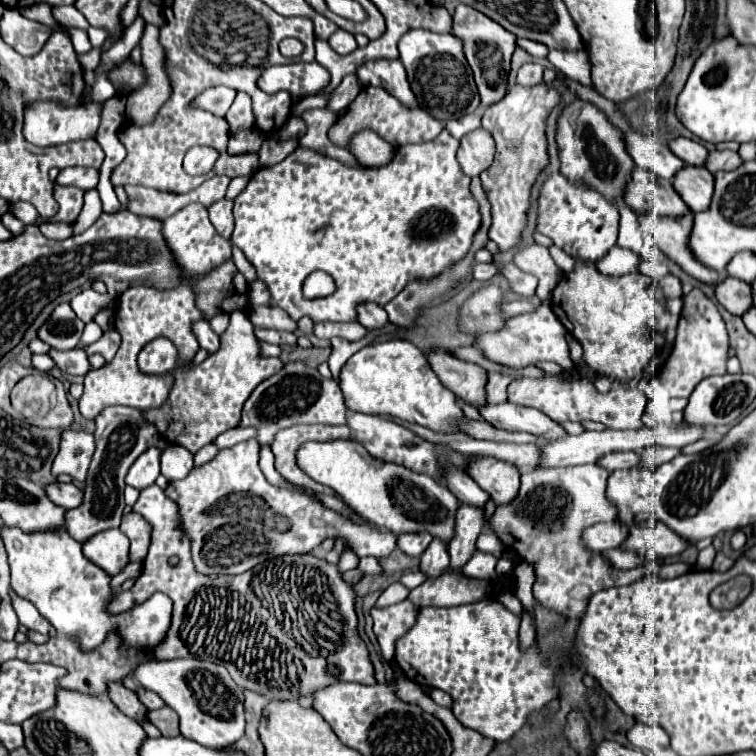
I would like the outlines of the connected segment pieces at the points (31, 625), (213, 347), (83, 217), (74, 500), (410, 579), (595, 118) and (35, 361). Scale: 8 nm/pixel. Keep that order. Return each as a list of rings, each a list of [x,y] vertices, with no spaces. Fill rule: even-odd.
[[[11,591],[9,595],[11,595],[13,607],[15,607],[17,615],[19,615],[19,623],[21,623],[21,625],[25,625],[27,629],[35,629],[35,631],[39,631],[39,633],[43,633],[43,635],[49,635],[49,637],[55,635],[53,625],[51,625],[51,629],[49,629],[49,621],[47,621],[45,617],[41,617],[29,601],[17,597],[13,591]],[[19,607],[21,607],[21,609],[19,609]]]
[[[203,319],[195,321],[195,323],[193,323],[193,333],[195,333],[199,345],[201,345],[203,349],[207,349],[209,353],[215,353],[215,351],[219,349],[219,335],[209,327],[207,321],[203,321]]]
[[[91,189],[91,191],[87,191],[85,193],[85,205],[83,205],[83,211],[81,211],[81,215],[77,217],[77,221],[75,221],[75,233],[81,233],[81,231],[85,231],[95,219],[97,219],[97,215],[99,215],[99,195],[97,195],[97,191],[95,189]]]
[[[51,483],[45,485],[45,493],[49,493],[49,499],[57,503],[63,509],[73,509],[81,503],[81,491],[73,483]]]
[[[405,571],[401,577],[399,577],[399,583],[405,585],[407,589],[415,589],[417,585],[421,585],[425,581],[427,575],[423,575],[421,571]]]
[[[575,99],[559,115],[555,139],[559,145],[561,173],[565,177],[583,179],[587,185],[601,191],[609,201],[615,201],[615,197],[623,197],[623,189],[635,163],[625,149],[621,133],[609,123],[603,111],[599,111],[589,101]]]
[[[33,355],[33,357],[31,357],[31,365],[33,365],[37,371],[49,371],[51,367],[55,367],[53,359],[49,359],[47,355]]]

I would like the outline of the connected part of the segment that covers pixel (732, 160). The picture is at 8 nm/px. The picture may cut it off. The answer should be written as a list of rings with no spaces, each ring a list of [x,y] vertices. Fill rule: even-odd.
[[[709,151],[709,163],[705,163],[705,169],[717,173],[717,171],[733,171],[739,165],[741,157],[735,151]]]

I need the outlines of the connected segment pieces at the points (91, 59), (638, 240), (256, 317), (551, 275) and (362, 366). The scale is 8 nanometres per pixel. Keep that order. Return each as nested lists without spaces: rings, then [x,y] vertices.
[[[93,47],[91,51],[87,51],[85,55],[77,55],[77,61],[81,63],[83,71],[89,71],[89,69],[97,69],[99,65],[99,59],[101,59],[101,47]]]
[[[619,199],[617,209],[621,213],[617,245],[623,247],[623,249],[629,249],[629,251],[635,251],[639,255],[641,247],[643,247],[643,237],[641,237],[641,231],[639,231],[637,215],[631,211],[631,207],[627,203],[623,203],[623,199]]]
[[[253,307],[249,319],[257,327],[285,329],[285,331],[295,331],[297,329],[297,323],[279,307]]]
[[[527,245],[523,249],[519,249],[513,257],[513,263],[527,273],[533,273],[539,279],[539,287],[537,287],[537,297],[547,303],[551,299],[553,287],[559,283],[563,271],[553,263],[547,247],[543,245]]]
[[[391,339],[357,351],[341,367],[339,387],[351,411],[391,415],[433,431],[457,431],[455,423],[463,417],[457,397],[443,387],[439,377],[429,369],[425,353],[407,339]]]

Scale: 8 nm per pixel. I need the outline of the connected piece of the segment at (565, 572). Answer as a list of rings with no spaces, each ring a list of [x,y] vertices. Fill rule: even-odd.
[[[599,465],[527,471],[521,475],[521,489],[517,497],[505,505],[497,505],[495,513],[487,521],[489,529],[496,534],[504,547],[513,549],[521,561],[533,565],[533,595],[539,603],[553,609],[555,613],[567,613],[567,617],[579,619],[583,615],[581,611],[585,611],[589,597],[601,589],[631,585],[643,575],[653,574],[662,579],[674,579],[693,569],[683,562],[664,564],[652,561],[621,571],[611,567],[599,551],[589,551],[583,547],[585,527],[617,519],[617,507],[613,507],[613,503],[609,503],[605,495],[607,477],[609,471]]]

